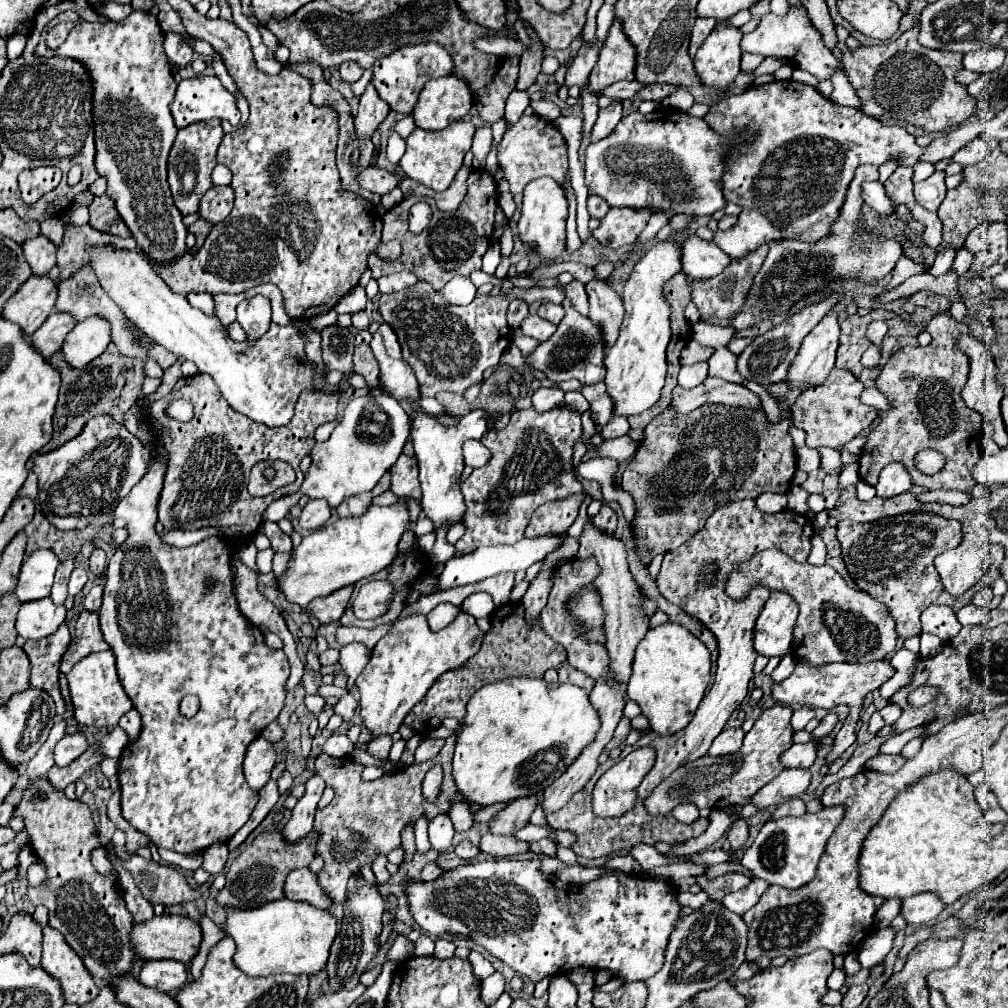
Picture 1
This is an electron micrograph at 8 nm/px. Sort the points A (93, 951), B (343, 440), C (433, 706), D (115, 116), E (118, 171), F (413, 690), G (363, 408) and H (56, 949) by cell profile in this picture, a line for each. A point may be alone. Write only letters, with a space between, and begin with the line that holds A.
A
B G
C
D E
F
H

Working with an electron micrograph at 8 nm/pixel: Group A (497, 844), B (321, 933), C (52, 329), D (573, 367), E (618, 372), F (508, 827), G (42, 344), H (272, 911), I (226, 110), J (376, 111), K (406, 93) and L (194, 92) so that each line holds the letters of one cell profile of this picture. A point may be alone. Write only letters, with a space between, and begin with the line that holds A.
A
B H
C G
D
E
F
I L
J
K

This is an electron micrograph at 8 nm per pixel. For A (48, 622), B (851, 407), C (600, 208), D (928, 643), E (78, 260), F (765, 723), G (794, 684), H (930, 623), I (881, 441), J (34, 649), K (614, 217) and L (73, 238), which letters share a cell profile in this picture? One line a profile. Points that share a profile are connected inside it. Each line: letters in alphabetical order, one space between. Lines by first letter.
A
B
C
D
E L
F
G
H
I
J
K

